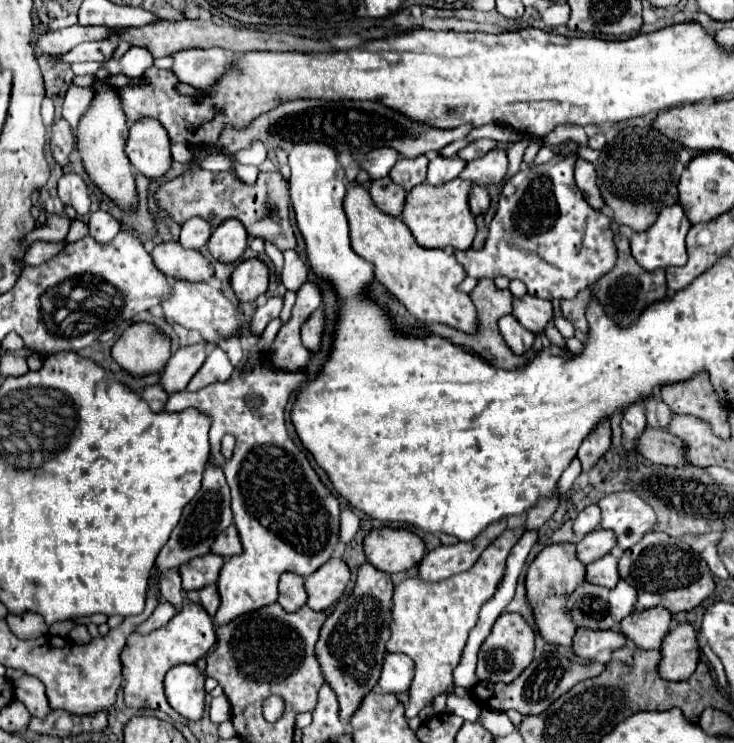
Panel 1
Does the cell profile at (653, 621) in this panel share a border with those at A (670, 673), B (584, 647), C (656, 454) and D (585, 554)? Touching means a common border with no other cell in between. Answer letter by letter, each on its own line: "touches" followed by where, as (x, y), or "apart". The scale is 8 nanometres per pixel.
A: touches (665, 634)
B: touches (623, 635)
C: apart
D: apart

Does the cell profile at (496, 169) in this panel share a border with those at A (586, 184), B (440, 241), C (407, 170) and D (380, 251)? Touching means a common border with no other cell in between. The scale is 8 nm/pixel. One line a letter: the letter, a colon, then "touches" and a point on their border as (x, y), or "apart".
A: apart
B: touches (466, 179)
C: apart
D: apart

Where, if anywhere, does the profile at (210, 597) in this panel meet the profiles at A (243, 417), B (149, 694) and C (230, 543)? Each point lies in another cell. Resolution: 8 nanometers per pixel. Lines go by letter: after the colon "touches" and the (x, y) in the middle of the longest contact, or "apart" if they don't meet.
A: touches (219, 598)
B: touches (203, 608)
C: apart

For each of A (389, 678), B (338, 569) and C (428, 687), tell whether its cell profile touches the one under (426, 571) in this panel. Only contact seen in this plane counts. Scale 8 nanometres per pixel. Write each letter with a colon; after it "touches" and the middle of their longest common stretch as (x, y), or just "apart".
A: apart
B: apart
C: touches (464, 571)

